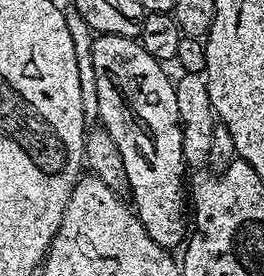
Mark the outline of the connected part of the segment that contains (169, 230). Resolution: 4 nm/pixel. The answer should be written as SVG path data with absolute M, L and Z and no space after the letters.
M97 34L94 39L93 78L97 81L100 125L108 130L122 153L135 213L155 244L180 247L191 225L185 219L187 163L181 147L181 118L174 79L165 75L161 67L164 65L146 52L140 41L118 34Z

